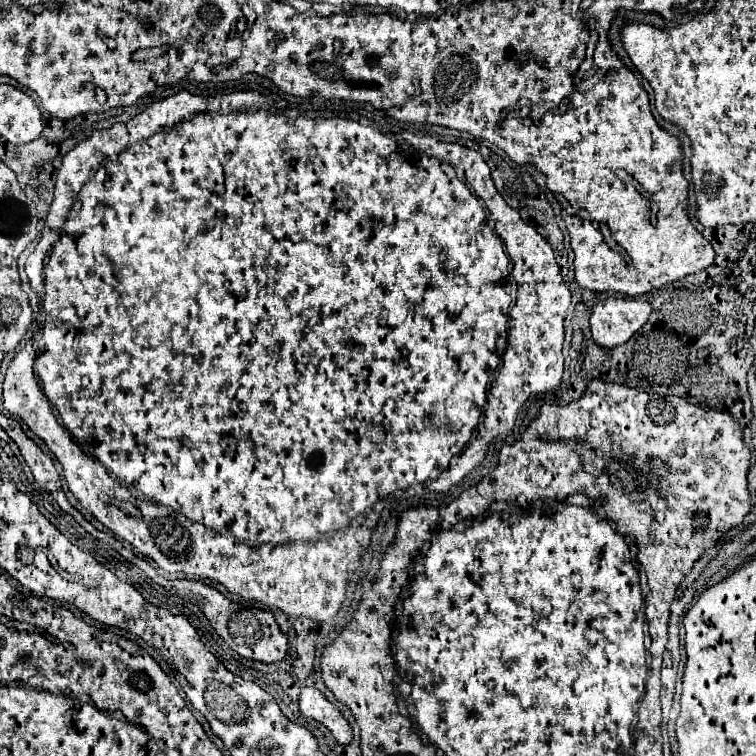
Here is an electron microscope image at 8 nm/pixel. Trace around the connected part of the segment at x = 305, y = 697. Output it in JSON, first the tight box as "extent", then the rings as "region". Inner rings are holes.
{"extent":[299,686,353,744],"region":[[[315,686],[301,690],[299,710],[303,712],[303,716],[315,718],[321,724],[325,724],[339,744],[349,744],[353,740],[353,730],[351,730],[349,722],[343,718],[341,710],[335,704],[331,704],[323,696],[323,692],[317,690]]]}

